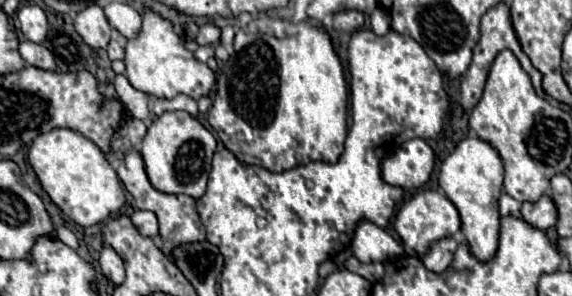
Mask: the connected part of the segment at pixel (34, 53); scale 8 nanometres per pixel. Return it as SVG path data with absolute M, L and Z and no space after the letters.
M25 40L25 42L19 44L19 54L23 56L23 60L29 66L35 66L35 68L41 68L41 70L55 70L53 54L45 46L41 46L41 44Z

